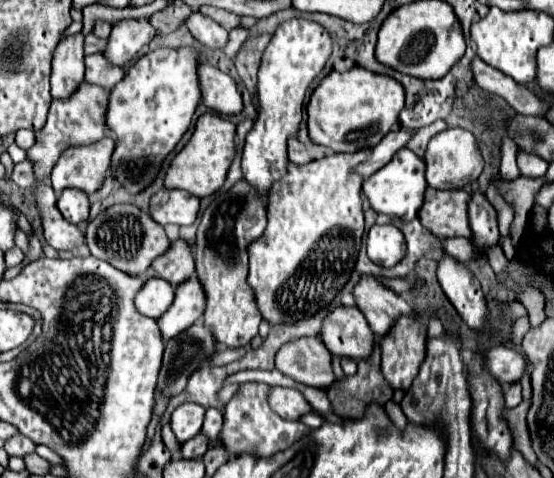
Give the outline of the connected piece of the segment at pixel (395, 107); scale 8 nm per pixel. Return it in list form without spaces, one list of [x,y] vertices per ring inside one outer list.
[[[352,66],[346,72],[330,72],[312,92],[308,102],[308,134],[316,144],[330,148],[332,152],[356,152],[374,148],[392,128],[398,124],[398,114],[404,108],[404,86],[386,74],[370,72],[362,66]]]

